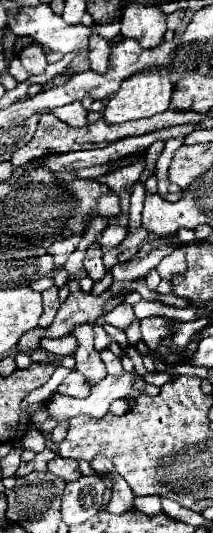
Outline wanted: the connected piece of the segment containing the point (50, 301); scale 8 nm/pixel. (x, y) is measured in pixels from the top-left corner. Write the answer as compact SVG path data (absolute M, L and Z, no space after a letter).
M55 285L41 293L43 295L43 315L39 319L39 327L49 327L53 317L55 317L55 313L57 313L57 309L61 307L57 293L59 293L59 287L55 287Z

